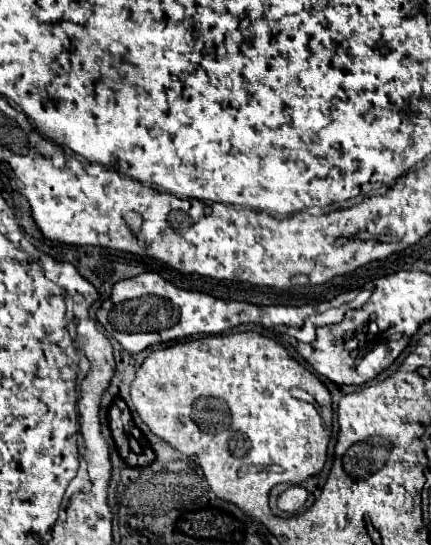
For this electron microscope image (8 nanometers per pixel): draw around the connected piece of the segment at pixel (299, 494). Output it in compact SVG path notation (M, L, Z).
M290 486L288 490L284 490L278 496L278 508L286 510L286 512L296 512L306 502L306 496L308 496L306 488L302 488L302 486Z

